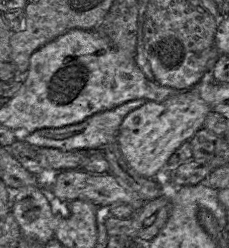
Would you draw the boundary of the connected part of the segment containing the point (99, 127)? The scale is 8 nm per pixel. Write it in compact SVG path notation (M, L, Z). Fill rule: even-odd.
M135 99L125 102L113 109L105 110L91 115L80 123L66 125L58 128L42 128L33 132L20 132L20 137L35 147L55 148L63 151L88 150L102 151L116 136L124 117L134 109L142 106L147 100Z

